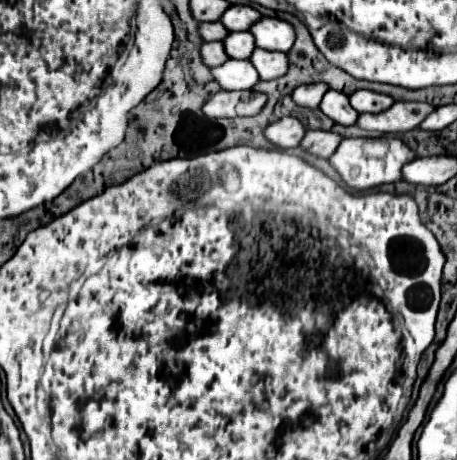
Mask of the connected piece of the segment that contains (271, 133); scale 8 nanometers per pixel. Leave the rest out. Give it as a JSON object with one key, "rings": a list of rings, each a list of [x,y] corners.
{"rings":[[[284,117],[284,119],[278,119],[264,127],[264,137],[280,149],[298,147],[304,133],[306,133],[306,129],[294,117]]]}

